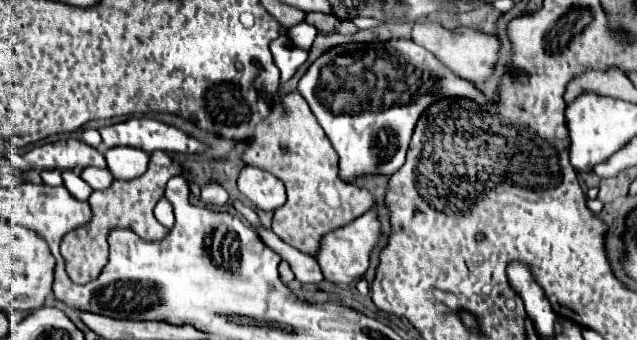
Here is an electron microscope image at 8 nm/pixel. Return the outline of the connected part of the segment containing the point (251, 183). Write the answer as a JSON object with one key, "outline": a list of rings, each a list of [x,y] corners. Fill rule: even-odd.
{"outline":[[[245,165],[237,177],[239,191],[259,209],[275,211],[285,203],[285,189],[281,179],[271,175],[269,171]]]}

